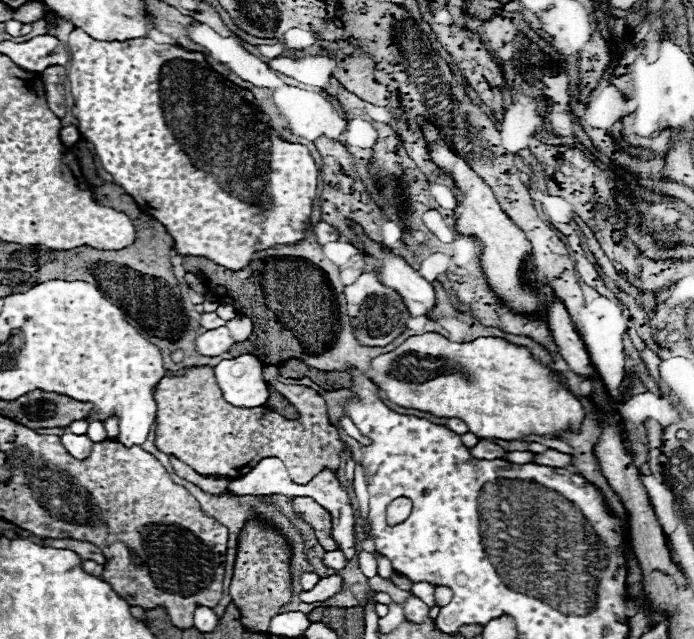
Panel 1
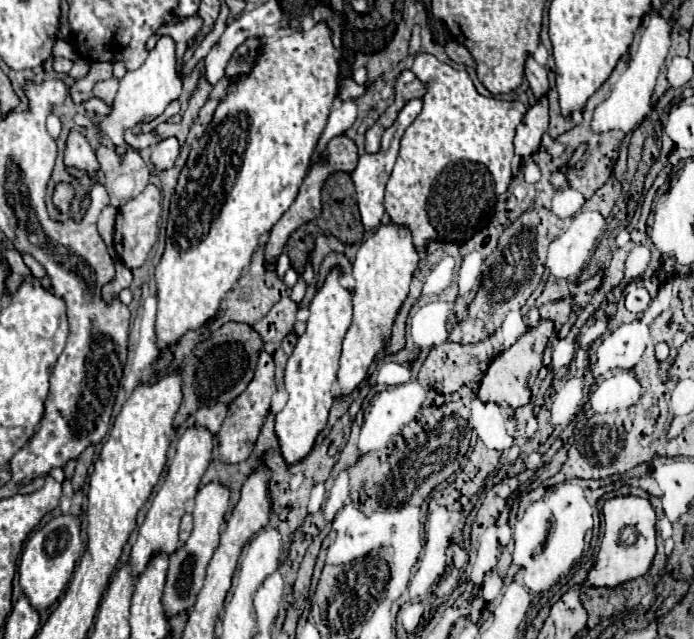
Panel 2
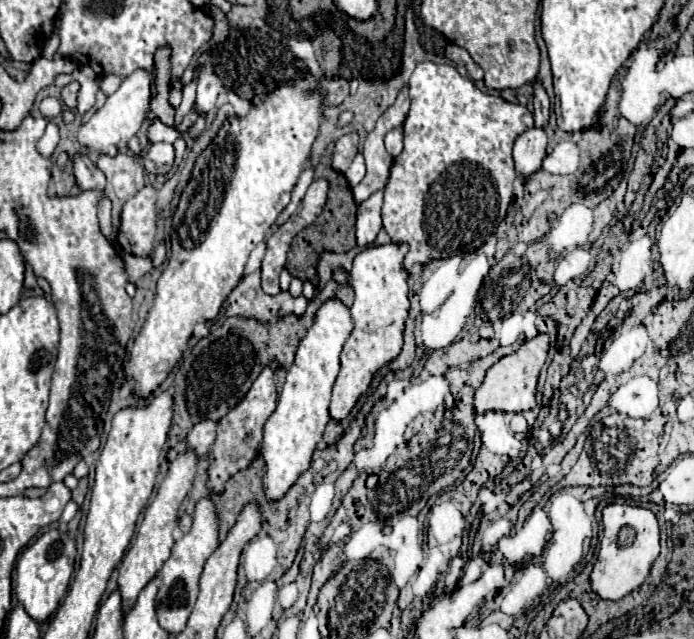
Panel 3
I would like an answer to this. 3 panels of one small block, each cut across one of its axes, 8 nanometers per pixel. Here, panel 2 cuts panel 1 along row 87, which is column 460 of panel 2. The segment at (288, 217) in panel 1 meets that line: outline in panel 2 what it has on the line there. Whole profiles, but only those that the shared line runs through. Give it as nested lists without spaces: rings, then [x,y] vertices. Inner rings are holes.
[[[426,56],[420,62],[420,80],[428,92],[422,96],[422,112],[406,128],[396,166],[386,184],[384,208],[396,224],[404,224],[412,230],[414,246],[426,248],[430,240],[468,240],[480,230],[494,212],[494,204],[502,192],[506,192],[512,180],[514,162],[514,130],[526,114],[526,106],[518,100],[506,102],[480,96],[466,70],[454,70],[452,66],[438,62],[434,56]]]

